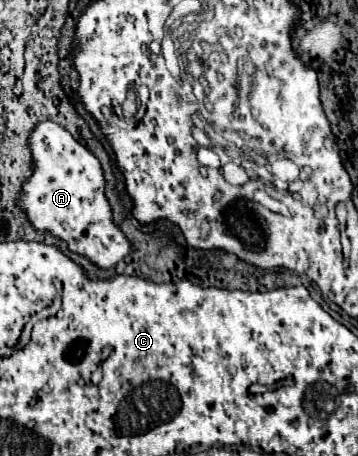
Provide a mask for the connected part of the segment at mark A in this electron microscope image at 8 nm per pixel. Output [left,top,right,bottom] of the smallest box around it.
[18,120,132,270]

